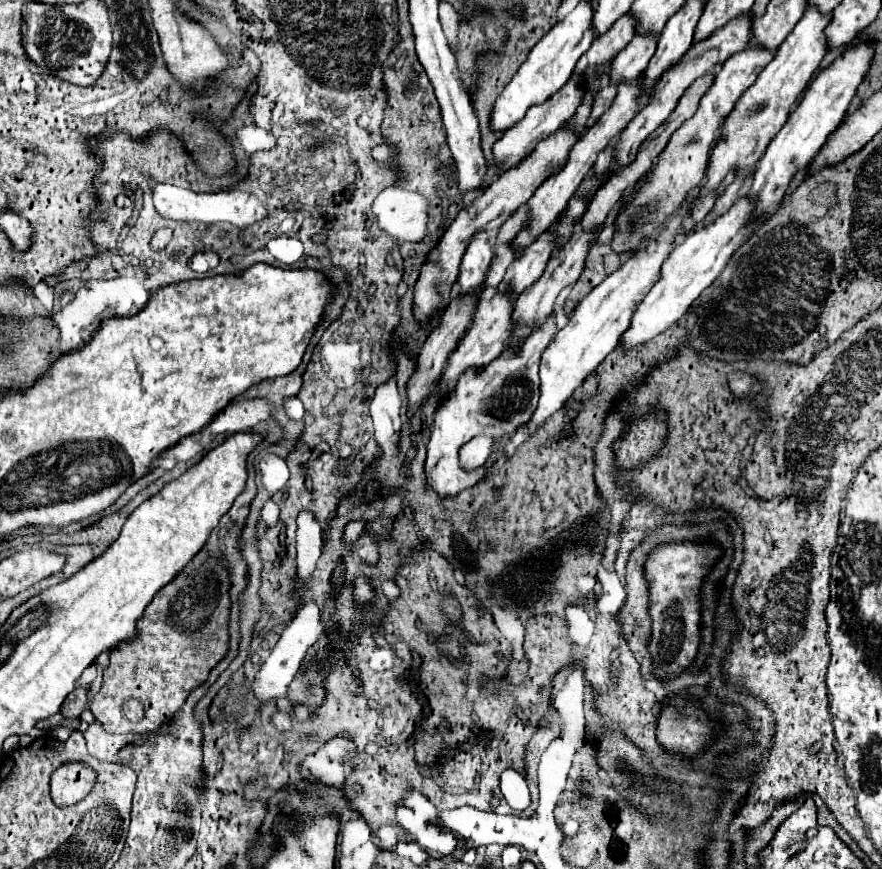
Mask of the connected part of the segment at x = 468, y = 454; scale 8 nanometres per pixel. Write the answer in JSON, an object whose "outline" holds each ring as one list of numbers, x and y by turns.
{"outline":[[472,437,462,445,462,465,464,467,480,467,492,451,494,439,490,437]]}

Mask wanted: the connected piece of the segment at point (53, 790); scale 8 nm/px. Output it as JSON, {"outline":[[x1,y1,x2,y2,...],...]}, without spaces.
{"outline":[[79,761,58,767,50,777,50,795,56,805,72,805,83,799,96,783,96,773]]}

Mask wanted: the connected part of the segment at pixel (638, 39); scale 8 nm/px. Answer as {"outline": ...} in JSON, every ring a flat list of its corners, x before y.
{"outline":[[634,35,634,39,614,57,612,71,610,71,610,83,618,85,620,79,634,79,638,77,644,69,650,57,656,51,660,35]]}

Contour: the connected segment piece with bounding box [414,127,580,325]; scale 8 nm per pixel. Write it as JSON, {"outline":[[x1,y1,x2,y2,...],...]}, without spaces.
{"outline":[[560,127,558,131,554,131,552,135,548,135,546,139,542,139,536,149,522,159,514,169,506,171,504,175,500,175,500,179,496,183,492,183,490,187,484,189,484,193,472,201,470,209,462,209,456,217,456,221,450,225,450,229,444,233,444,237,440,239,438,247,428,255,428,261,422,267,420,279,414,287,414,317,426,325,430,317,434,317,438,311,442,311,452,295,452,285,458,279,458,267,460,267,460,259,466,251,466,243,478,233,478,231,498,231,498,227,524,203,528,203,528,199,534,195,534,191,554,173,558,173,566,161,568,161,568,153,572,149,572,145,580,139,580,133,570,129,570,127]]}

